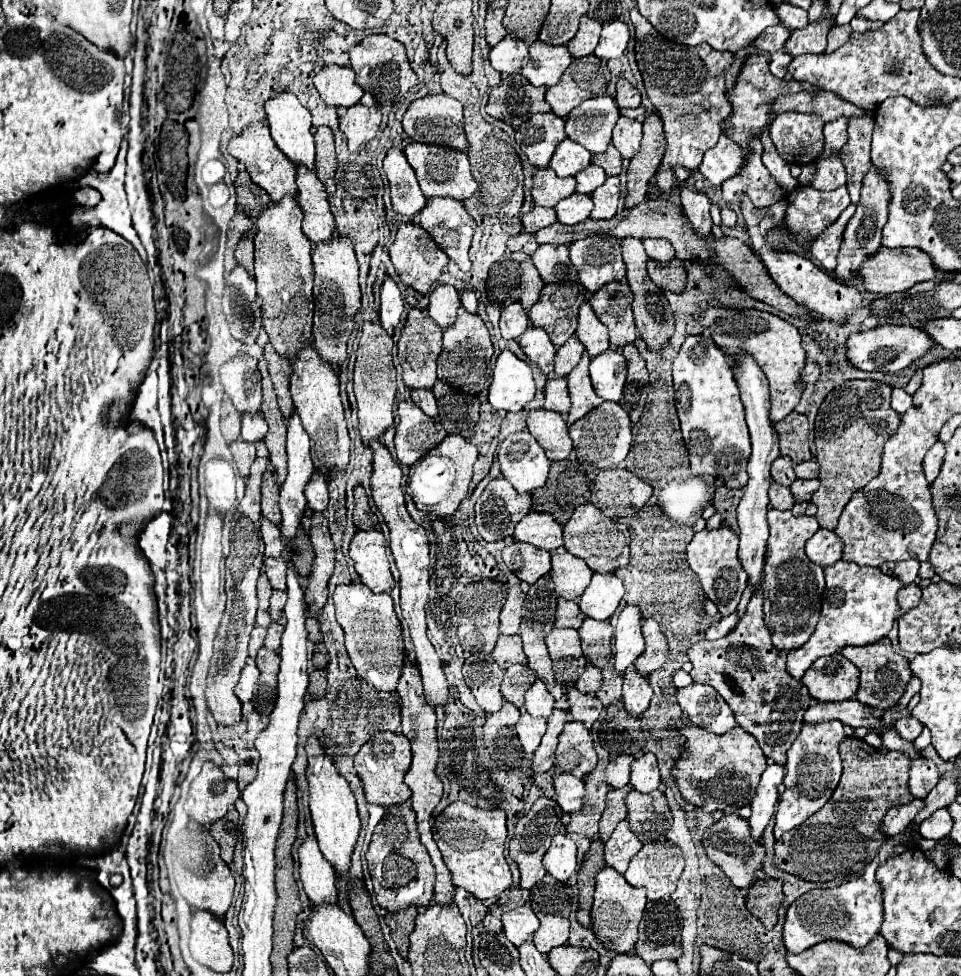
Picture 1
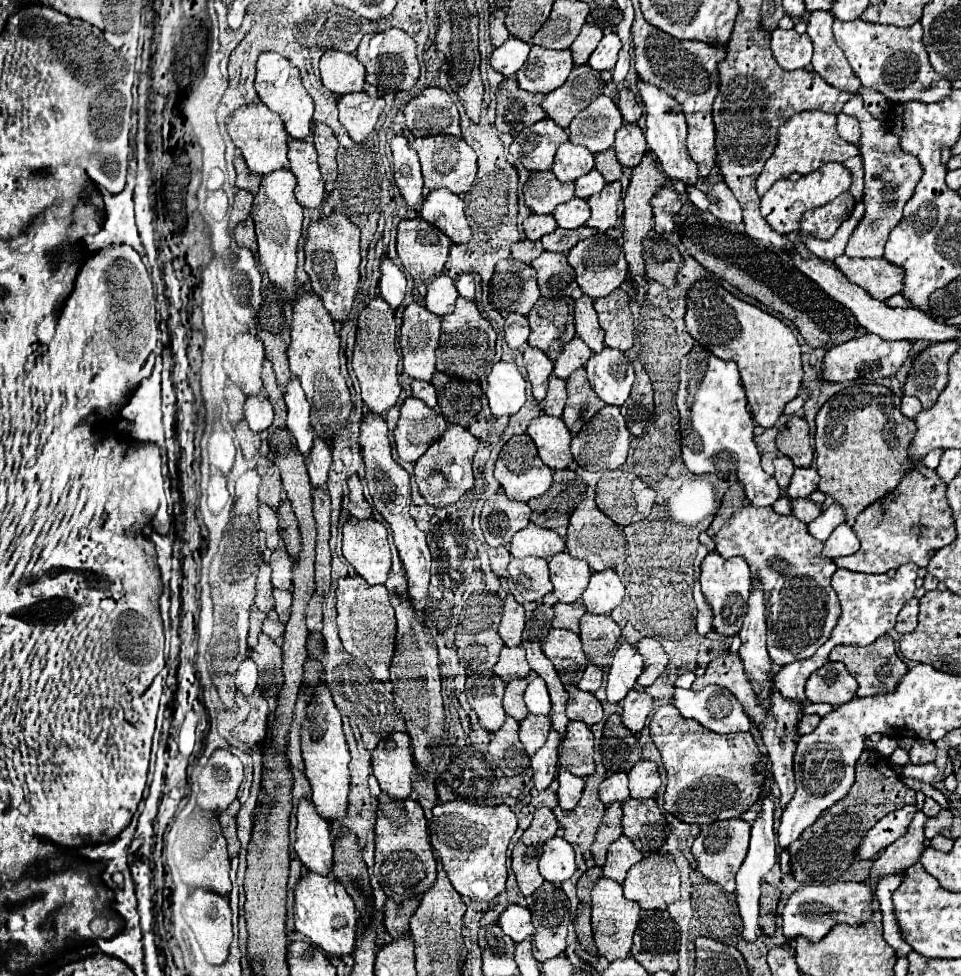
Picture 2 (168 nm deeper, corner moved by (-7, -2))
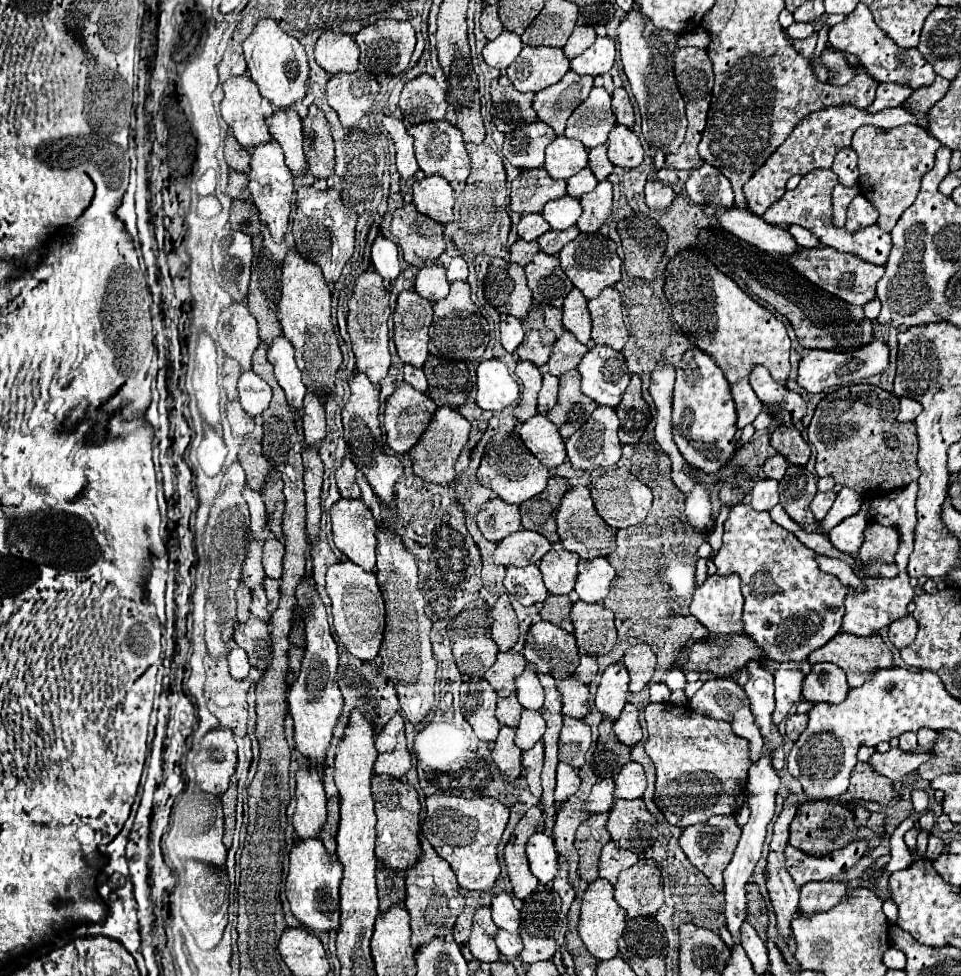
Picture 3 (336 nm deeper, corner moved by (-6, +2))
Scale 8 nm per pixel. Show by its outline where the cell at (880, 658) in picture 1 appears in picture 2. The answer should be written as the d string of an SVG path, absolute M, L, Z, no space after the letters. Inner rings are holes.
M890 635L878 637L868 647L852 647L852 645L846 647L846 645L840 645L836 649L832 649L830 661L844 663L848 667L848 671L856 677L856 681L858 681L858 697L874 697L878 693L892 693L896 689L900 677L908 673L906 663L896 655L894 639Z

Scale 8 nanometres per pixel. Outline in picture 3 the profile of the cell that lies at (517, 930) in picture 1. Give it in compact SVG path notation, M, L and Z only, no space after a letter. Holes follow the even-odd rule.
M497 893L491 901L491 911L493 911L493 921L499 929L505 931L517 931L519 929L519 911L513 905L513 897L507 893Z

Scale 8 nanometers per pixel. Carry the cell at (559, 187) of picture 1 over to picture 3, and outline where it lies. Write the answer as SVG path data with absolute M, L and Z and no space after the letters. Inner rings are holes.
M543 167L525 169L511 183L511 211L541 213L545 203L565 195L565 181L555 181Z

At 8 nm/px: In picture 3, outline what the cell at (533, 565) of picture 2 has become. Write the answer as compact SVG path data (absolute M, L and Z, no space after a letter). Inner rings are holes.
M537 565L509 567L505 575L505 587L525 607L543 603L547 599L547 589Z

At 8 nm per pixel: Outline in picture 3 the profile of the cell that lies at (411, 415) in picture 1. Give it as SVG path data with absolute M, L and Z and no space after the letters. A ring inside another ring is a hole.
M409 383L397 385L385 403L383 427L387 445L397 453L407 453L423 435L435 409L437 405L427 393L413 389Z

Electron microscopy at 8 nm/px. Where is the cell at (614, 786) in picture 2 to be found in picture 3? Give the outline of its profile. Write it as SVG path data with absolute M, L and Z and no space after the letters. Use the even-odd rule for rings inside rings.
M599 779L589 797L587 797L587 803L583 805L583 811L587 813L607 813L613 805L613 779Z

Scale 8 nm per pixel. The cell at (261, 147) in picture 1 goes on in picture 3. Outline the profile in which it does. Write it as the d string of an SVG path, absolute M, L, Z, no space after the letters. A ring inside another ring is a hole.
M249 75L229 77L223 83L223 93L225 93L225 97L221 101L221 117L233 129L233 135L239 141L239 145L249 149L249 147L255 147L257 143L271 141L265 117L269 113L273 113L273 107L269 101L265 101L265 97L261 97L261 93L259 93L257 85L251 81L251 77Z

